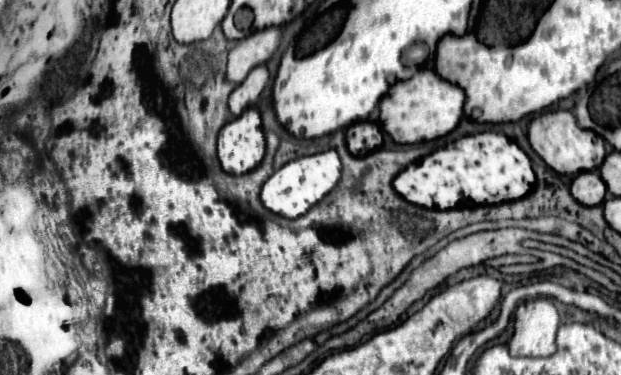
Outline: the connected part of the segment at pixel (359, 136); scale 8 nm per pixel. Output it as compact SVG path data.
M356 122L350 126L346 136L348 150L352 154L368 154L382 146L380 126L374 122Z

